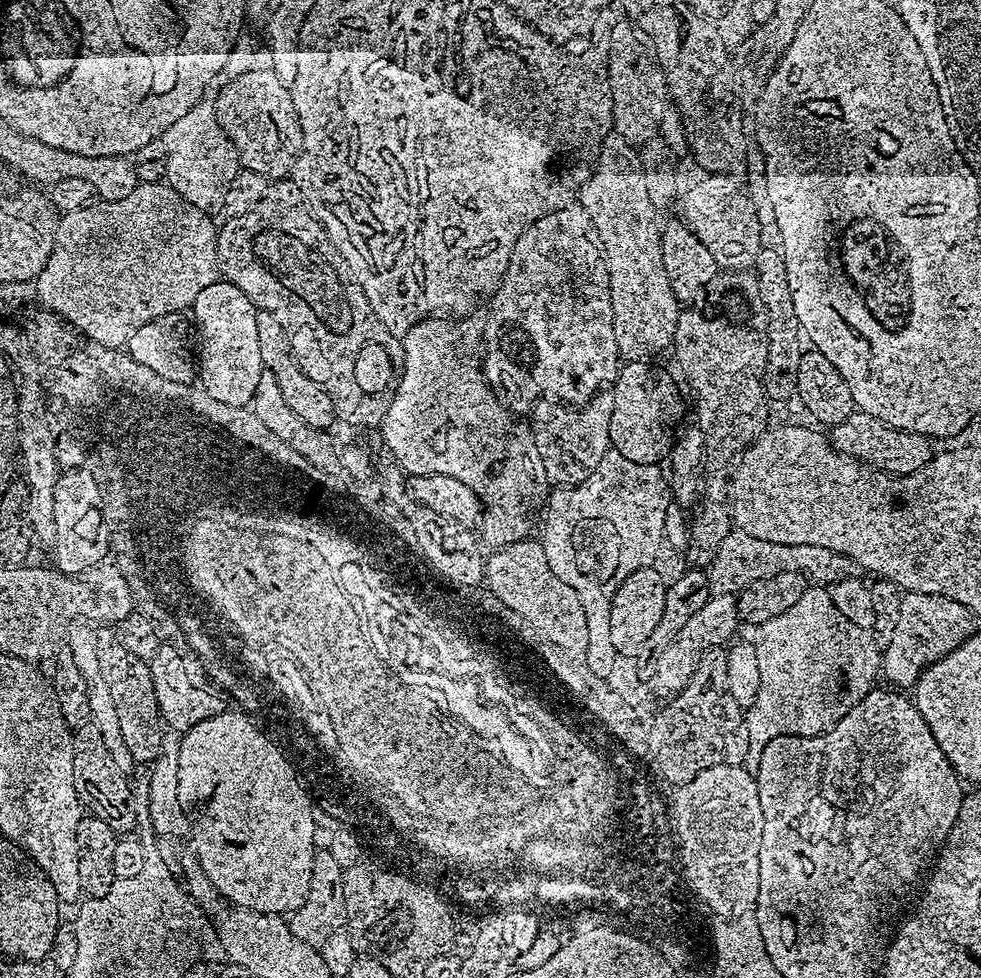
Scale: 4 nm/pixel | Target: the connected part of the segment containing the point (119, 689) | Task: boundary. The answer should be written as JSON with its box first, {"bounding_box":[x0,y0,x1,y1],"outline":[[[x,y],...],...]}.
{"bounding_box":[100,647,166,765],"outline":[[[101,647],[100,668],[101,682],[110,690],[111,701],[118,712],[119,725],[122,728],[123,741],[133,754],[137,765],[151,765],[158,757],[164,746],[166,735],[165,725],[160,718],[158,698],[154,698],[154,682],[145,661],[137,660],[128,655],[123,648]]]}

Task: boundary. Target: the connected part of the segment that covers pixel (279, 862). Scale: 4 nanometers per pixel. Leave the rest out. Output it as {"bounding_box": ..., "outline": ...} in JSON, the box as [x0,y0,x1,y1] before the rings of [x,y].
{"bounding_box":[178,710,318,914],"outline":[[[225,710],[220,715],[194,726],[189,732],[183,733],[178,754],[178,799],[182,801],[182,810],[186,810],[189,820],[192,822],[190,841],[192,840],[193,846],[196,847],[194,849],[195,858],[202,866],[206,878],[210,878],[212,885],[237,908],[248,908],[251,912],[291,914],[304,904],[304,899],[307,898],[314,883],[314,858],[318,851],[316,846],[318,824],[316,824],[317,813],[314,811],[314,800],[309,789],[302,783],[298,772],[298,777],[296,777],[296,772],[292,769],[293,761],[288,761],[284,757],[283,750],[275,744],[277,741],[263,728],[264,733],[255,719],[249,718],[239,711],[233,711]]]}

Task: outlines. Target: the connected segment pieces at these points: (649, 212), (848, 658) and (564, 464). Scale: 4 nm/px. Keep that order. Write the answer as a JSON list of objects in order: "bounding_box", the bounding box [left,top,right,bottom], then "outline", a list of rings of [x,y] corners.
[{"bounding_box":[580,138,682,364],"outline":[[[623,138],[606,140],[600,151],[596,171],[581,193],[580,200],[582,204],[584,202],[584,212],[592,223],[591,231],[608,264],[612,305],[616,311],[618,350],[625,361],[633,360],[636,364],[644,364],[675,345],[676,331],[680,329],[682,323],[682,305],[674,294],[672,279],[666,274],[666,266],[662,262],[660,245],[662,224],[656,221],[658,209],[650,202],[649,188],[646,186],[646,164],[640,161],[640,156],[636,152],[639,151]]]},{"bounding_box":[763,608,880,738],"outline":[[[820,608],[806,613],[805,616],[799,614],[800,612],[795,610],[767,619],[763,623],[764,720],[768,724],[773,724],[784,738],[826,736],[835,733],[873,695],[872,687],[880,676],[880,648],[872,637],[873,633],[858,626],[849,616],[834,614],[824,620],[824,612]]]},{"bounding_box":[534,390,618,485],"outline":[[[605,390],[580,407],[556,406],[560,408],[548,408],[537,418],[536,424],[534,423],[536,445],[542,458],[542,466],[546,466],[546,474],[553,485],[586,484],[601,471],[602,465],[605,463],[603,460],[608,456],[608,447],[611,449],[614,444],[614,413],[618,408],[618,400],[610,393],[611,391]]]}]

